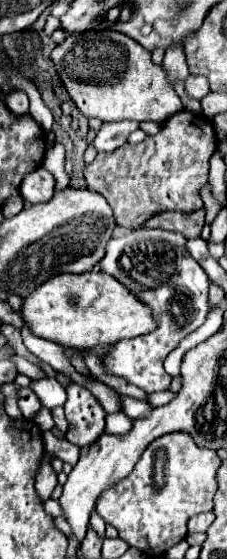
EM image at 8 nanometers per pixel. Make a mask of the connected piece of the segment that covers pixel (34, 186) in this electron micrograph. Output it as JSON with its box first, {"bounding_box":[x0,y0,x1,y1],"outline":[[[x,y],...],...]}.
{"bounding_box":[20,168,56,204],"outline":[[[38,168],[36,172],[30,172],[24,178],[24,182],[20,186],[20,192],[22,192],[22,198],[24,200],[28,200],[32,204],[40,204],[40,202],[52,200],[54,188],[56,188],[54,176],[48,170]]]}

